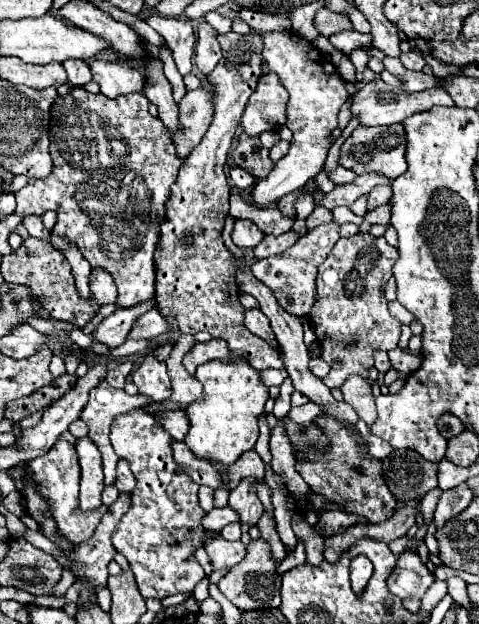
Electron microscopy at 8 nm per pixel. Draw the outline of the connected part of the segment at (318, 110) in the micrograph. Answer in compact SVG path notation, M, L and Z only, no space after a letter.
M264 31L258 33L262 39L262 57L268 71L276 73L284 89L288 91L288 105L286 105L286 127L294 133L290 141L290 151L282 157L268 177L258 179L250 189L250 201L256 207L274 205L282 195L300 189L308 179L320 173L328 149L332 145L330 131L338 125L338 111L348 101L348 91L344 87L342 77L338 75L336 67L308 41L300 39L298 35L290 35L292 31Z

